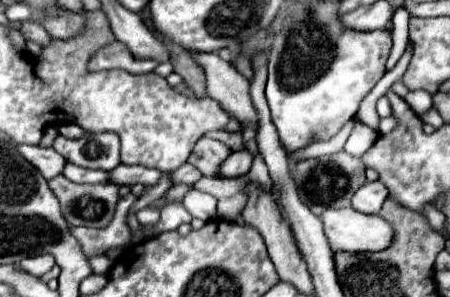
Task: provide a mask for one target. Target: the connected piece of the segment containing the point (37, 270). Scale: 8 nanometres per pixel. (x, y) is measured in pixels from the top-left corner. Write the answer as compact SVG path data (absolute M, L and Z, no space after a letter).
M41 254L41 256L33 256L33 258L25 258L19 262L19 266L29 272L29 274L37 274L43 276L45 272L49 272L53 268L55 260L49 254Z

